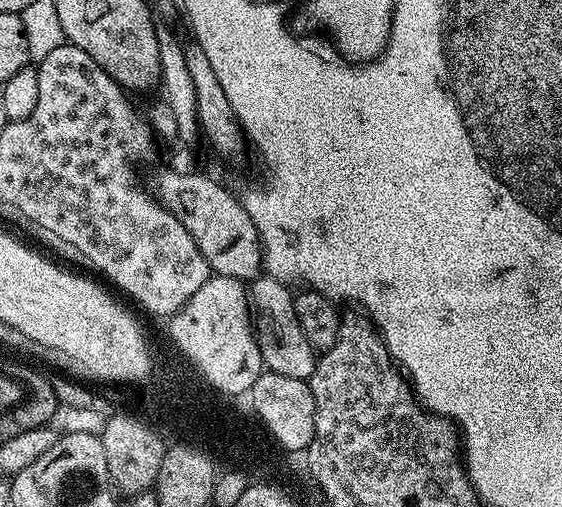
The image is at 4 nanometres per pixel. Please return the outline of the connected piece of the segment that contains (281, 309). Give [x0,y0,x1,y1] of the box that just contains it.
[249,274,317,381]

